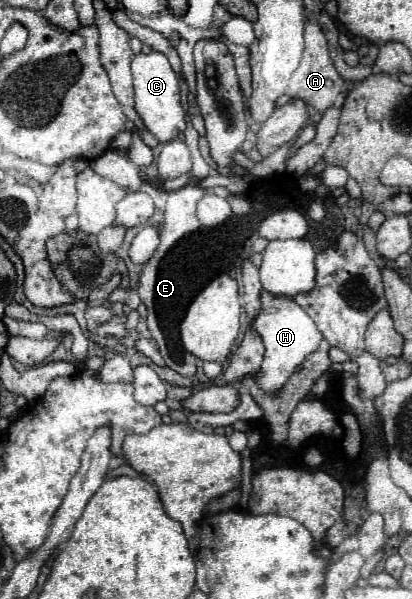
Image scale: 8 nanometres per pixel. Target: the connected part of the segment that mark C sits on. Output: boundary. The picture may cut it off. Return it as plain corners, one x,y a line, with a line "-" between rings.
149,52
149,54
137,54
131,62
131,74
133,74
133,90
135,90
135,110
143,122
143,126
159,140
159,142
171,142
181,136
185,130
185,112
181,108
179,100
179,82
177,74
171,68
169,60
161,52

